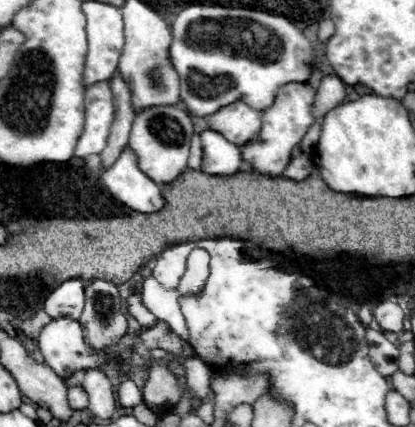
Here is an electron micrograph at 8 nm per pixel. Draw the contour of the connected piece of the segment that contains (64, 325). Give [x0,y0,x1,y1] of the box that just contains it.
[38,317,108,379]

